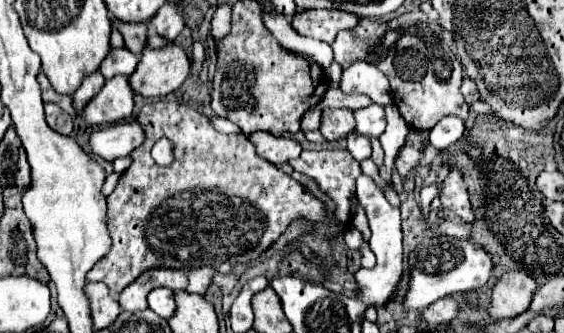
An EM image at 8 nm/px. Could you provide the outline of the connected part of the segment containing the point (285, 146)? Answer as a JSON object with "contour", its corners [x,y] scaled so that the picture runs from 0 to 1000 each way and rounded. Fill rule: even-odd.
{"contour":[[[454,396],[443,408],[443,420],[450,426],[457,468],[465,468],[486,492],[507,492],[507,486],[528,474],[535,456],[535,438],[514,408],[489,414],[472,396]]]}

